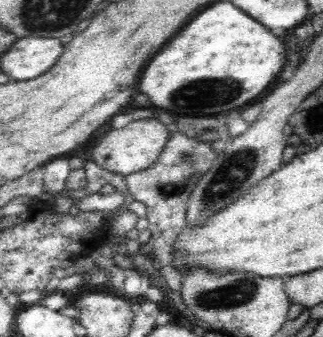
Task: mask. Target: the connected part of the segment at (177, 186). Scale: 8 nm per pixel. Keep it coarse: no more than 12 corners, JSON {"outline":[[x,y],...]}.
{"outline":[[170,131],[149,168],[125,175],[146,206],[150,257],[172,290],[173,246],[191,190],[213,167],[211,143]]}

